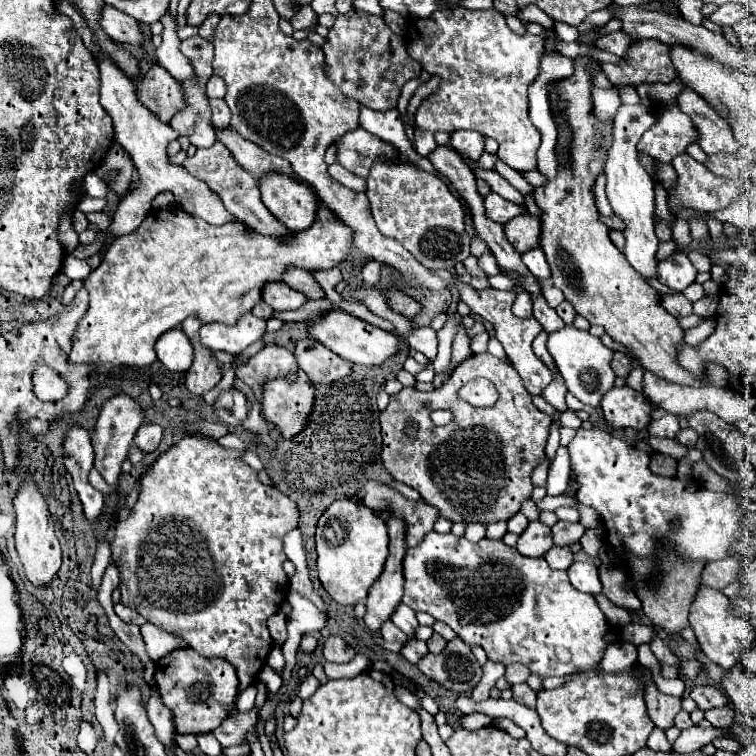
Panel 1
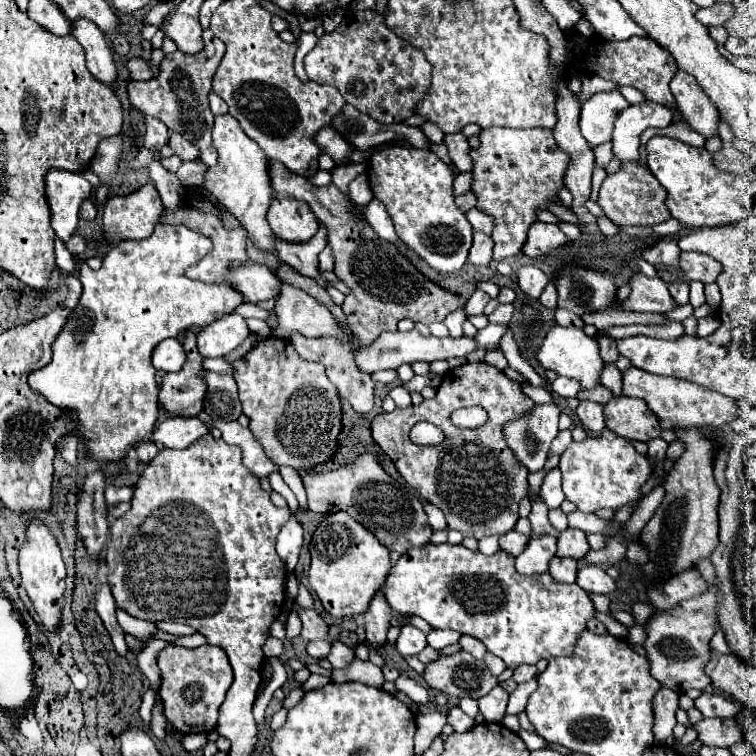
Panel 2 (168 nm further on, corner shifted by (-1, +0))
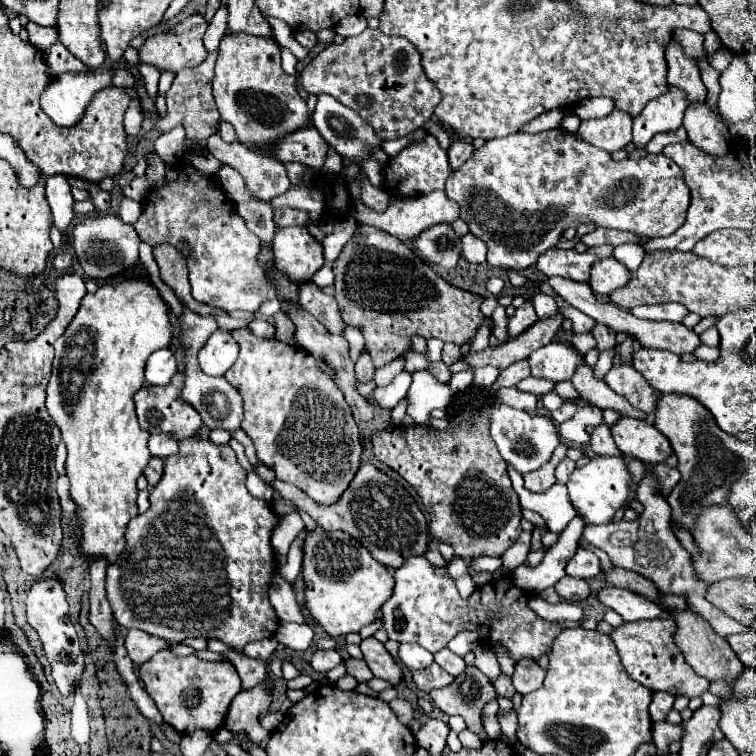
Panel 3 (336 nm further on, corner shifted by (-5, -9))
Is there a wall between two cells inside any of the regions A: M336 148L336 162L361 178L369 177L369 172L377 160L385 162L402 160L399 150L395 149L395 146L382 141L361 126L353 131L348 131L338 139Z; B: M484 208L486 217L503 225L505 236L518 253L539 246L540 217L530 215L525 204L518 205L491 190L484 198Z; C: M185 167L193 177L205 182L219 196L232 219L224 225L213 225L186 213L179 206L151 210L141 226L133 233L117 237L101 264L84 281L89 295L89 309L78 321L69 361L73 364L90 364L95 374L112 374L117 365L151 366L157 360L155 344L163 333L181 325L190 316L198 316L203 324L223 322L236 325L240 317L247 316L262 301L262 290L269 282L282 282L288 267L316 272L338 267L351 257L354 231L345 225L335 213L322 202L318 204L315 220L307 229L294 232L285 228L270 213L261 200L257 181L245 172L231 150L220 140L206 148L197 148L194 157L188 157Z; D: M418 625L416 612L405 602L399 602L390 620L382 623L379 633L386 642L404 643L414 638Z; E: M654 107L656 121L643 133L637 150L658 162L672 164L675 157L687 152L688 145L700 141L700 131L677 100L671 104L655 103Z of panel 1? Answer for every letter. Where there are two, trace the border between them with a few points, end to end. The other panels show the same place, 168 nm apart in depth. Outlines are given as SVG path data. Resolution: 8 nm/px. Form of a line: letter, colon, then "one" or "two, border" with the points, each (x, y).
A: one
B: two, border (527, 213), (517, 214), (503, 225)
C: two, border (232, 216), (238, 217), (247, 225), (265, 235), (283, 237), (290, 231)
D: two, border (390, 619), (399, 628), (407, 638)
E: one

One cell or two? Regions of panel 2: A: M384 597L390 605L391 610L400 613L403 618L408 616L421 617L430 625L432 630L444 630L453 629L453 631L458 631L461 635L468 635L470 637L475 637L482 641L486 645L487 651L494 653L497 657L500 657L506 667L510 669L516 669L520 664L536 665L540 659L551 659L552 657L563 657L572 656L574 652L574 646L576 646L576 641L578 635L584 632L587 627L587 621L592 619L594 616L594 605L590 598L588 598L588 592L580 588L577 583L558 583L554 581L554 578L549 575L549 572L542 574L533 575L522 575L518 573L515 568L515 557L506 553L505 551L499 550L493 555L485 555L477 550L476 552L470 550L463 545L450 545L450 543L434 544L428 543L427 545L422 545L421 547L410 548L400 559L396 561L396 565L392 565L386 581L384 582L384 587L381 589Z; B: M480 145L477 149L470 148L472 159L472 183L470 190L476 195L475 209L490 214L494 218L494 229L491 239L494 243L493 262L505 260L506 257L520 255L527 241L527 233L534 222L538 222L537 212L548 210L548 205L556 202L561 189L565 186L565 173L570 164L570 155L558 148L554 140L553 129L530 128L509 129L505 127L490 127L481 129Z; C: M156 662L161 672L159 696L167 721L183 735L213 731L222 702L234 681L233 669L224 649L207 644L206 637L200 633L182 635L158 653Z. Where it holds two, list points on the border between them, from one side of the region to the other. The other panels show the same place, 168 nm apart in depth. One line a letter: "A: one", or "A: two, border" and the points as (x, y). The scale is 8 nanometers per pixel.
A: one
B: one
C: two, border (172, 643), (189, 647), (206, 644)

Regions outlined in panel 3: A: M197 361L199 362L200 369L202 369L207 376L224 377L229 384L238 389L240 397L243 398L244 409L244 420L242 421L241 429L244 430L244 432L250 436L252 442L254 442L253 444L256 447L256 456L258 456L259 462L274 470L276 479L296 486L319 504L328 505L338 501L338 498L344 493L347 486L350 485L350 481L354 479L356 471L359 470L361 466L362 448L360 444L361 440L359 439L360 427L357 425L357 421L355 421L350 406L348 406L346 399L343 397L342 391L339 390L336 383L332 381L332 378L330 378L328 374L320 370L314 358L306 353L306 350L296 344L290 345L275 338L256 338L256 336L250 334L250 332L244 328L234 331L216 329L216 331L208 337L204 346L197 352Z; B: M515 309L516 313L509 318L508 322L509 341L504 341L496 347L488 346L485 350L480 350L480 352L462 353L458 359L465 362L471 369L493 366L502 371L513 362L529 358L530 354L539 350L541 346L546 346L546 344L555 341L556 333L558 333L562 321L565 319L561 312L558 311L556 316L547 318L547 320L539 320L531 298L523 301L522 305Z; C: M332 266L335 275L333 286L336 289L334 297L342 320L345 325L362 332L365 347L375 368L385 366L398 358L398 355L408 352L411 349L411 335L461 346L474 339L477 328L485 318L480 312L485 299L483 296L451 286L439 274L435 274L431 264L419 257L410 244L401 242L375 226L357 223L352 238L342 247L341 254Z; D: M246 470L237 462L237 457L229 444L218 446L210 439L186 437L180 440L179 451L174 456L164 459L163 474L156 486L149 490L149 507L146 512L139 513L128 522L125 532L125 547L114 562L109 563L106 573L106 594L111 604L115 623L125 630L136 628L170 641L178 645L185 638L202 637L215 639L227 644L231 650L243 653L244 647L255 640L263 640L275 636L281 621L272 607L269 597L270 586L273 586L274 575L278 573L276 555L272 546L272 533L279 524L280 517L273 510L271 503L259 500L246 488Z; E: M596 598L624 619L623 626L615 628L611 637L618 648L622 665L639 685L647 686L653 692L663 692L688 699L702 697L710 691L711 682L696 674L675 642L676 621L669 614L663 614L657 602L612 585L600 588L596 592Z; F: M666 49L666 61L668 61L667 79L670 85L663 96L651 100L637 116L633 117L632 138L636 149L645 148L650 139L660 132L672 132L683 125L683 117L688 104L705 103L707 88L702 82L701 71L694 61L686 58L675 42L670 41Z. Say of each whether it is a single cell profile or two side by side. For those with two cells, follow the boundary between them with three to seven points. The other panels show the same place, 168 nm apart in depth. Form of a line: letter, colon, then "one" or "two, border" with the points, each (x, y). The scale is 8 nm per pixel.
A: two, border (233, 331), (233, 337), (238, 344), (238, 355), (223, 374), (224, 376)
B: two, border (538, 320), (523, 330), (509, 339)
C: one
D: one
E: two, border (664, 614), (658, 617), (637, 619), (624, 623)
F: two, border (670, 86), (674, 85), (688, 103)

